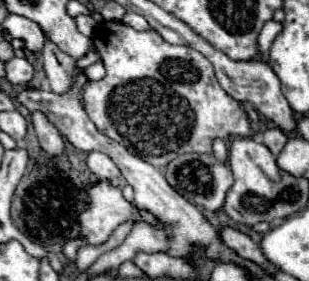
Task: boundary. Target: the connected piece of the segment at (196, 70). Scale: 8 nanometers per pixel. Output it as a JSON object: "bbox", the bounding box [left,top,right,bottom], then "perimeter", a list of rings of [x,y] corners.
{"bbox":[82,21,252,167],"perimeter":[[[112,21],[100,23],[92,41],[102,55],[106,77],[90,81],[88,87],[82,89],[84,109],[100,133],[124,145],[132,155],[142,157],[154,167],[164,167],[182,153],[212,153],[214,139],[228,139],[232,133],[252,137],[248,115],[242,111],[240,103],[220,87],[210,61],[206,61],[196,49],[170,45],[154,29],[136,31],[124,23]]]}

